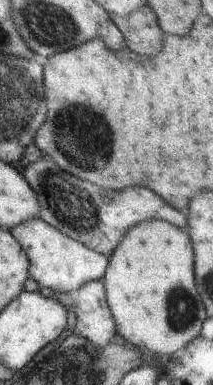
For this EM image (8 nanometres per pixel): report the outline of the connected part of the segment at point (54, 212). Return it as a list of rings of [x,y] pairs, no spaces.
[[[42,156],[37,162],[24,163],[21,166],[25,166],[24,180],[36,194],[38,217],[65,236],[108,258],[128,228],[134,227],[141,221],[163,218],[179,228],[187,226],[187,218],[181,212],[173,210],[169,204],[165,204],[157,194],[153,194],[147,188],[131,186],[121,192],[103,190],[85,180],[81,182],[75,176],[69,176],[67,172],[61,172],[61,168],[57,168],[57,164],[48,156]]]

